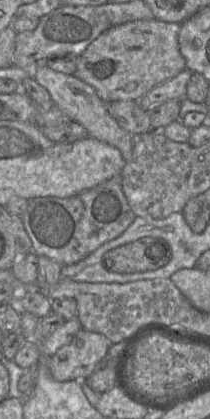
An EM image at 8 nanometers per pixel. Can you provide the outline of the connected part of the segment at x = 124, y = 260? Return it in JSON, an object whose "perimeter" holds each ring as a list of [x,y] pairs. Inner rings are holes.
{"perimeter":[[[143,237],[108,251],[100,263],[108,271],[132,274],[160,269],[169,263],[171,256],[167,241],[158,237]]]}

